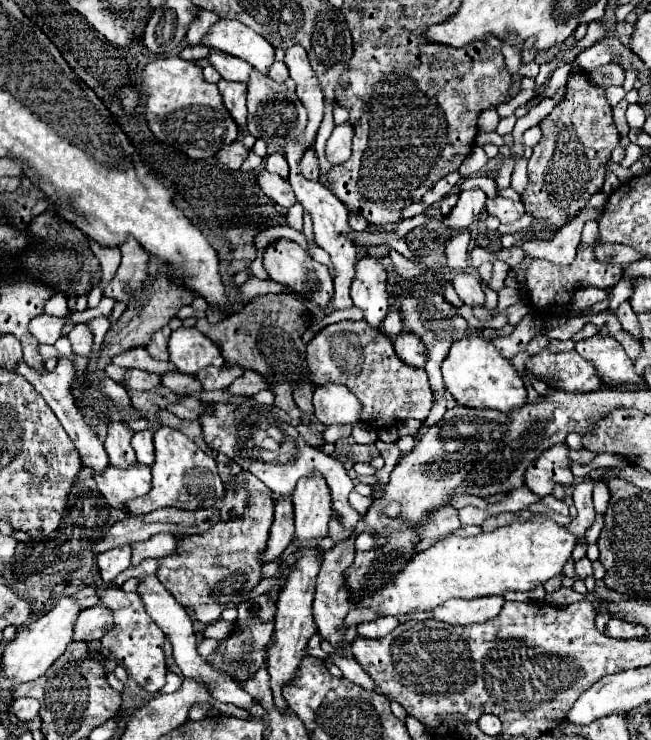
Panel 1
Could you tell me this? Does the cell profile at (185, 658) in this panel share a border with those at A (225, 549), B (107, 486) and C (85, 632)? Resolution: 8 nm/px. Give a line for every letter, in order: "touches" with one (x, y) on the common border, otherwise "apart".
A: touches (170, 592)
B: apart
C: apart

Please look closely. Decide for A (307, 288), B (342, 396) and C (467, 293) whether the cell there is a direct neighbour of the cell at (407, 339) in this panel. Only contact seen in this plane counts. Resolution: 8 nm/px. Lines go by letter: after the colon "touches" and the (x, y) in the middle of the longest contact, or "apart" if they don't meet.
A: apart
B: apart
C: apart

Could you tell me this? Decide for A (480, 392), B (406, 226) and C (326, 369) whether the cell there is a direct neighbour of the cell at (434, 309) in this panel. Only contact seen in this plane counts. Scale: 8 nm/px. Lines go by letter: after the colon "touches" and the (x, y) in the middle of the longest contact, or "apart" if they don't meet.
A: touches (443, 360)
B: apart
C: touches (432, 393)

